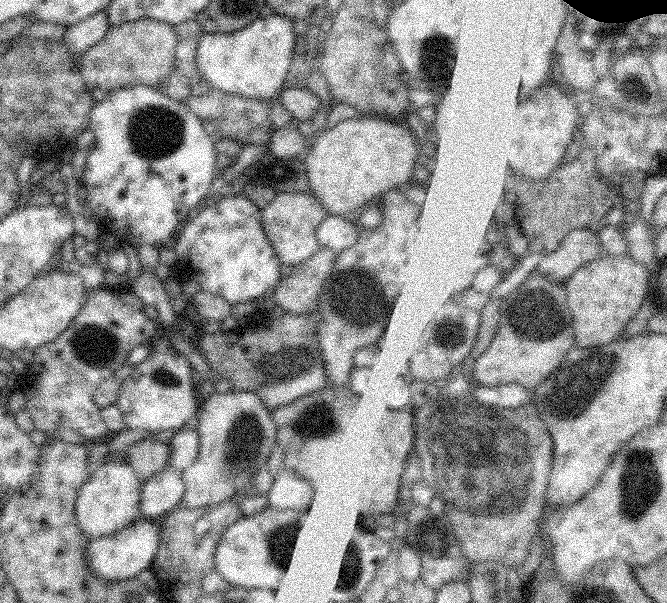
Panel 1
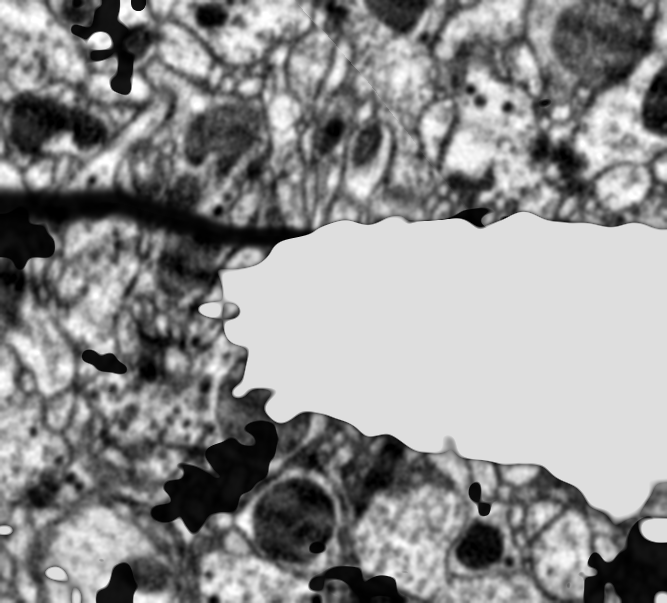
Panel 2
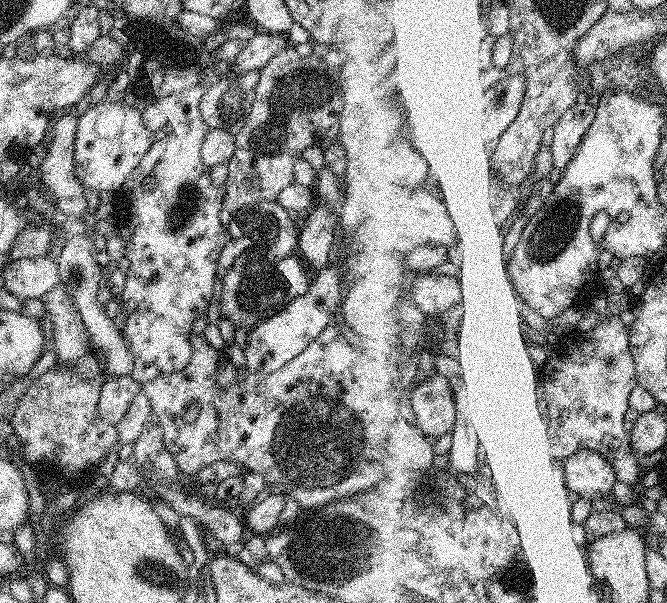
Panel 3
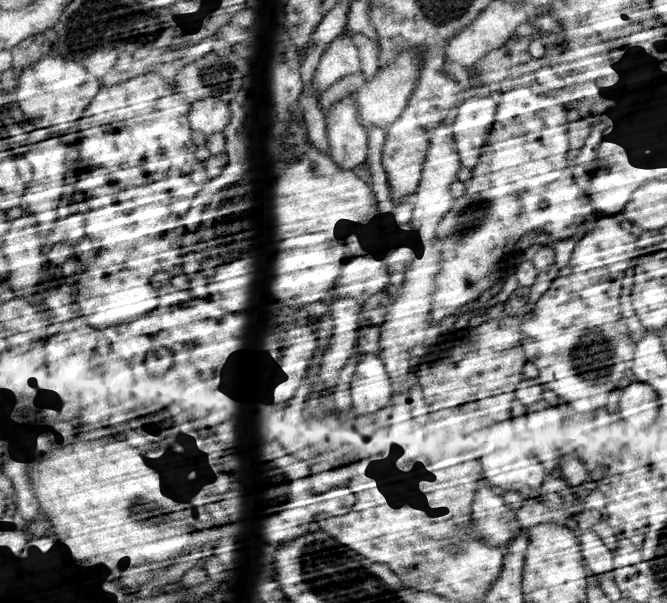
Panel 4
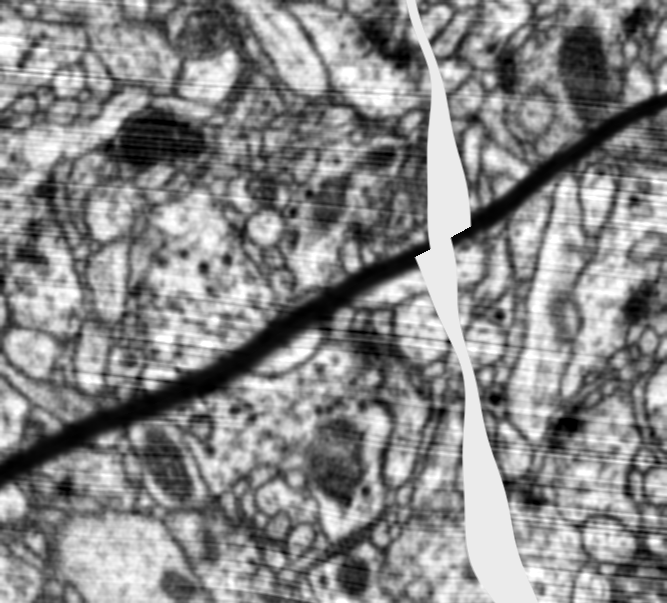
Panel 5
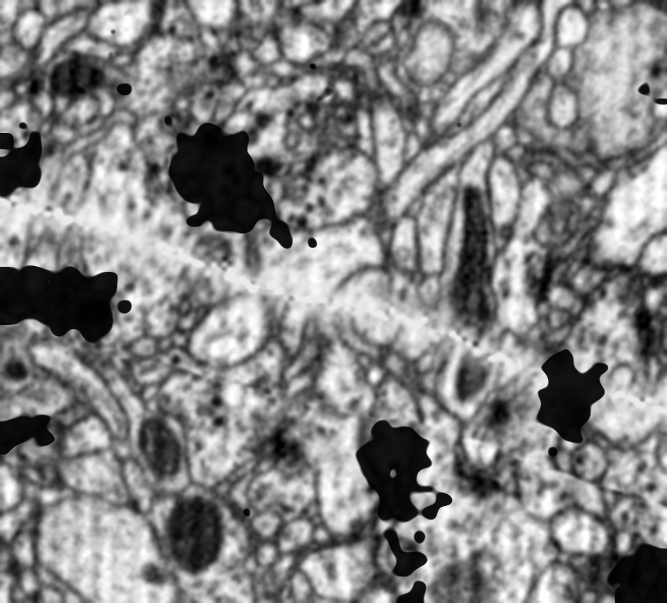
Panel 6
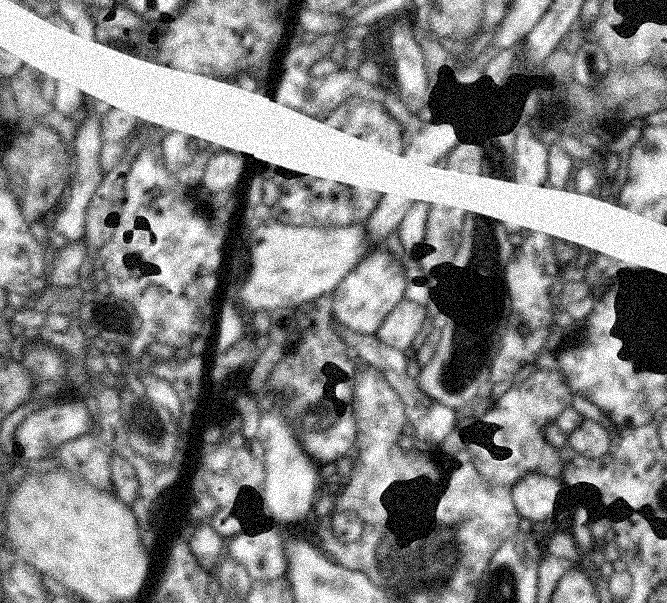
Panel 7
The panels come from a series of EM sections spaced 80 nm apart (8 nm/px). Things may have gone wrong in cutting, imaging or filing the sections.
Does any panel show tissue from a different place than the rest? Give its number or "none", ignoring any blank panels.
1

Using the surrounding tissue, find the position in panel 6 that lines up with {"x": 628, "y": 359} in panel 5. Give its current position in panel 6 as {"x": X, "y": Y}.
{"x": 535, "y": 337}

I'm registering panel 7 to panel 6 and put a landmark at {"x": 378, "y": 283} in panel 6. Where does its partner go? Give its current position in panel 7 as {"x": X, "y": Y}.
{"x": 384, "y": 274}

